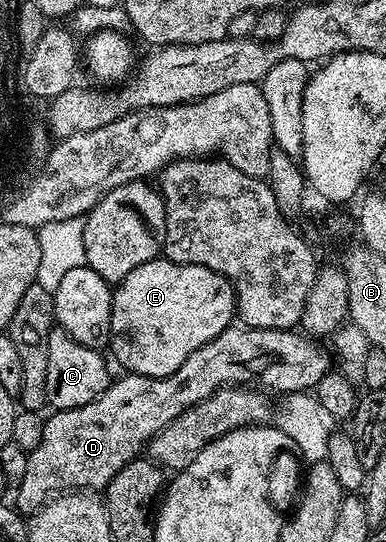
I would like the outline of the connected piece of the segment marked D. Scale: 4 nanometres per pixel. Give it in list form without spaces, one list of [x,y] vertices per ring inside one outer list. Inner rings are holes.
[[[241,323],[231,324],[230,328],[220,331],[216,339],[204,343],[172,375],[167,377],[149,377],[139,373],[126,373],[122,378],[111,380],[110,386],[92,403],[84,403],[84,407],[59,409],[51,412],[44,423],[44,436],[40,444],[28,454],[28,468],[24,470],[24,479],[16,487],[18,501],[16,508],[23,515],[32,515],[42,508],[52,495],[63,491],[102,491],[108,482],[130,461],[139,456],[138,453],[147,448],[153,439],[168,423],[172,423],[181,413],[188,411],[196,403],[208,399],[218,389],[227,387],[261,387],[271,394],[305,393],[313,390],[316,383],[325,373],[331,372],[331,354],[321,349],[317,340],[303,335],[294,329],[251,329]]]

